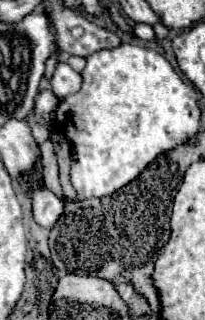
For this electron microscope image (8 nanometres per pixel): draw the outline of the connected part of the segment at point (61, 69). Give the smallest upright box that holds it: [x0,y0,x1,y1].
[51,61,83,101]

